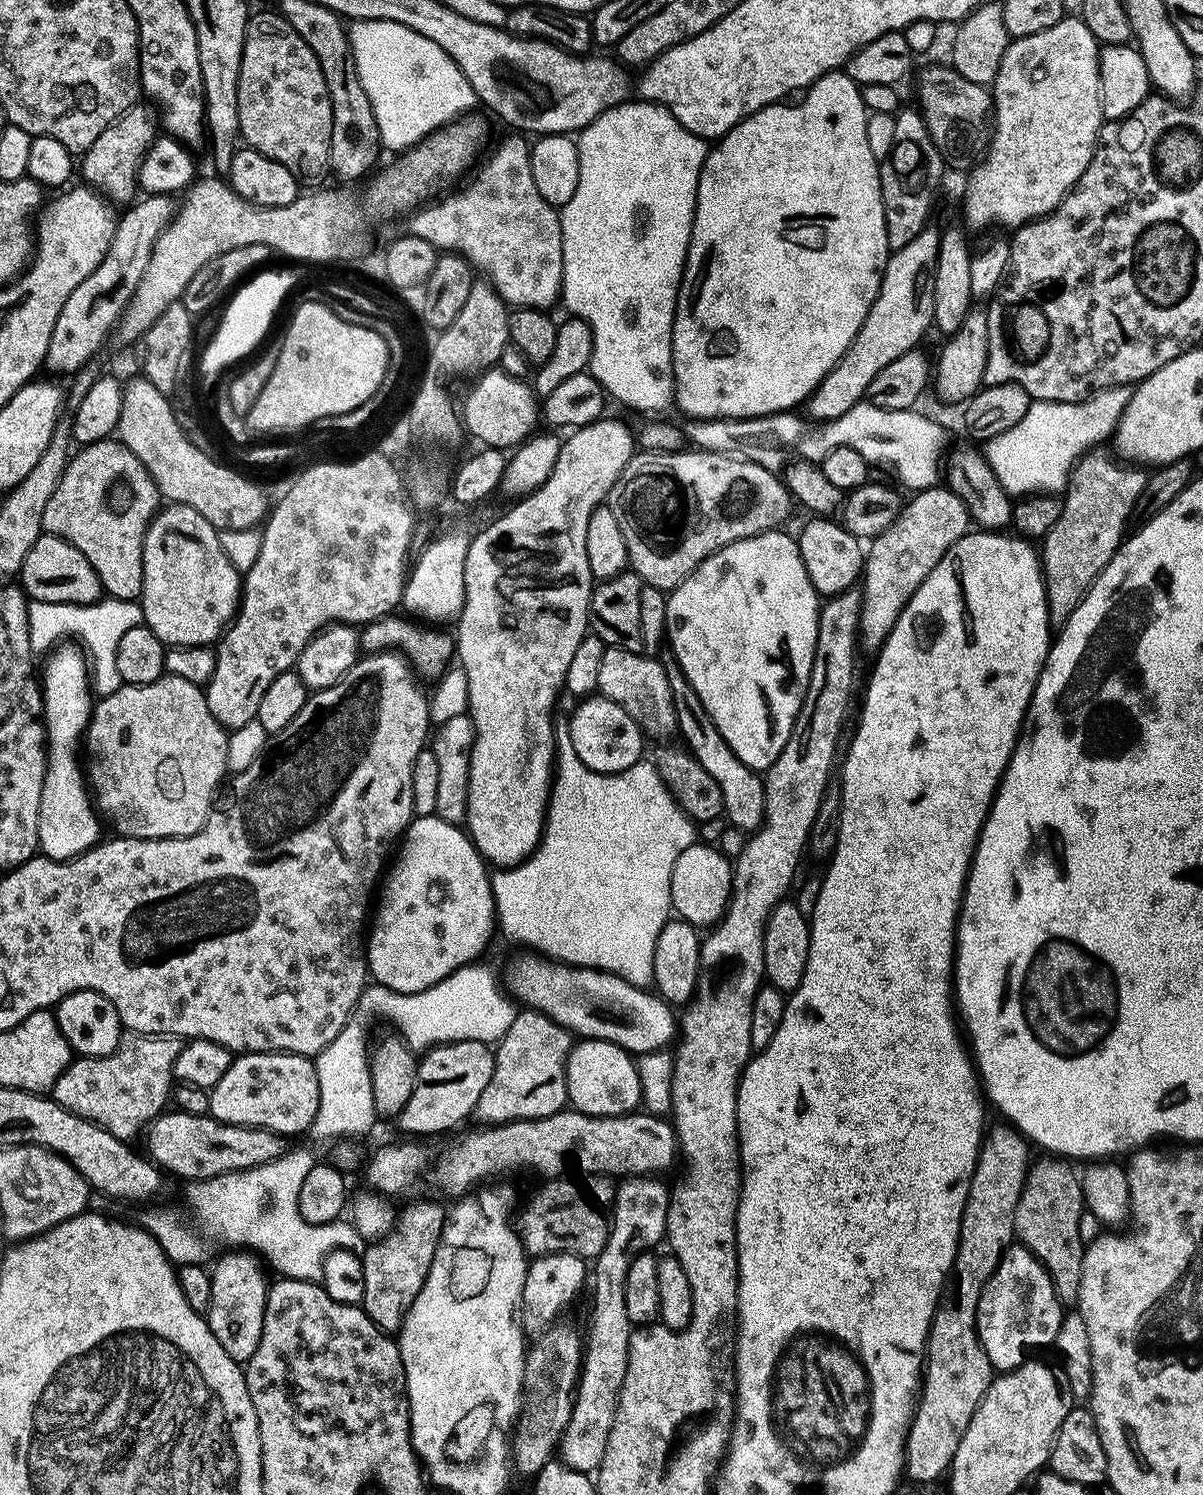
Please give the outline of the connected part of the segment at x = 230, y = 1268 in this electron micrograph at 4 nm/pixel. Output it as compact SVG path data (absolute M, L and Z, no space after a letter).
M244 1250L232 1253L233 1256L222 1257L217 1262L216 1269L211 1269L213 1308L206 1319L214 1338L222 1342L222 1350L226 1350L226 1354L230 1354L230 1358L234 1358L237 1364L244 1366L250 1358L254 1358L258 1342L262 1342L270 1280L264 1277L265 1265L255 1255Z

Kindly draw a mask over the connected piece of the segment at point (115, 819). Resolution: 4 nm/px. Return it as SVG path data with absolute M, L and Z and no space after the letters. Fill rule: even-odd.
M165 675L163 680L154 682L150 686L133 688L120 686L113 696L108 696L104 701L95 705L92 713L92 723L88 725L86 733L86 780L94 793L94 803L99 815L108 820L117 828L121 837L129 840L181 840L198 834L206 826L209 816L214 811L212 803L216 800L216 791L220 788L224 776L229 775L227 768L227 748L229 733L210 714L210 706L205 689L198 684L182 682L182 678Z

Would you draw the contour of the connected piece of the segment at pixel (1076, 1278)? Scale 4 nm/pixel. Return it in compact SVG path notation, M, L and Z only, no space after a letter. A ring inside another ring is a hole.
M1044 1159L1048 1160L1036 1160L1029 1167L1021 1200L1014 1214L1015 1239L1042 1262L1052 1276L1061 1301L1076 1302L1082 1290L1086 1251L1082 1242L1082 1214L1086 1210L1082 1176L1079 1171L1072 1169L1075 1167L1067 1159Z

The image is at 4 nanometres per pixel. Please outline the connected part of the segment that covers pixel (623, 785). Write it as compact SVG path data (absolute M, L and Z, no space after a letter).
M577 760L559 761L554 773L546 829L538 849L529 860L517 868L501 869L491 879L497 921L501 933L504 932L510 941L516 944L522 943L530 947L527 949L554 962L564 963L569 967L599 968L601 971L614 973L630 983L635 983L637 987L647 987L653 981L653 954L657 938L660 937L662 929L672 916L674 866L677 865L678 858L697 843L696 831L698 830L695 823L685 815L676 804L673 796L669 794L667 784L662 782L655 763L643 760L630 770L620 772L618 776L610 776L591 771L584 763Z

